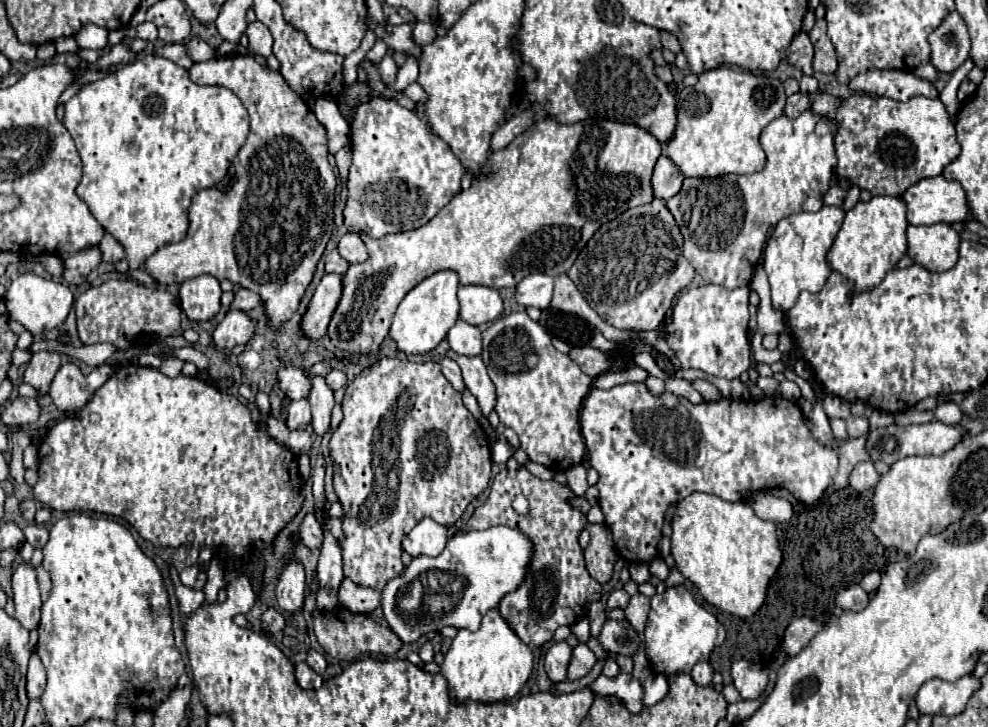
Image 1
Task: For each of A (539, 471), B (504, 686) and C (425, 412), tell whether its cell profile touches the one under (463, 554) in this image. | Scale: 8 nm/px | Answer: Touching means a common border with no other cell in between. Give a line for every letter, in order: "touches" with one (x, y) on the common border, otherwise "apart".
A: apart
B: touches (480, 622)
C: touches (392, 578)

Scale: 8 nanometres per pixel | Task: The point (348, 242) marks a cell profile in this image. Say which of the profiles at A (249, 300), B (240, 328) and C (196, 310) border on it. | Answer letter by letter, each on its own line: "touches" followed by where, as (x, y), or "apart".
A: apart
B: apart
C: apart

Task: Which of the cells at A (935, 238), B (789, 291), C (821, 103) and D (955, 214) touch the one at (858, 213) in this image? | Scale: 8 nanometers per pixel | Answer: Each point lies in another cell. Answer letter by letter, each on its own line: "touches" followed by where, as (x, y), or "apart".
A: touches (907, 239)
B: touches (833, 241)
C: touches (887, 195)
D: touches (906, 209)

